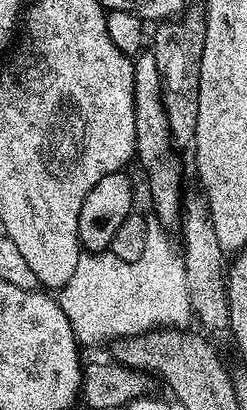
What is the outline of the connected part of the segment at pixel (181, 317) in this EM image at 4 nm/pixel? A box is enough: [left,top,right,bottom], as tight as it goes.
[58,221,194,345]

